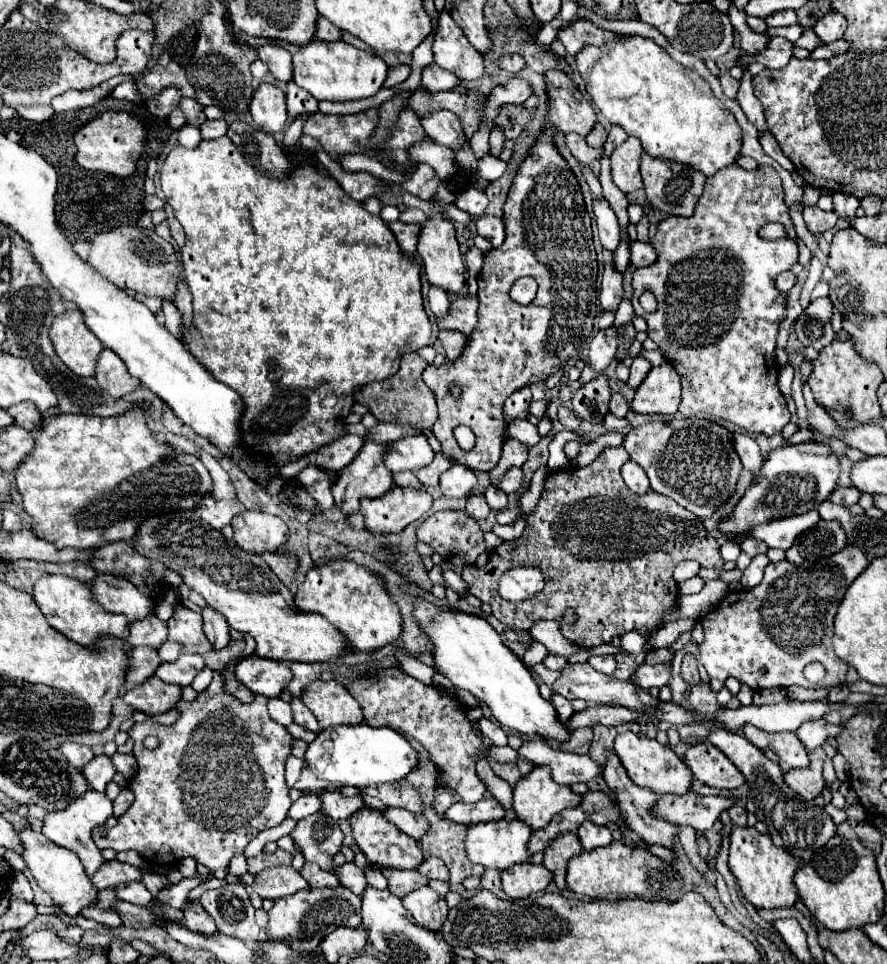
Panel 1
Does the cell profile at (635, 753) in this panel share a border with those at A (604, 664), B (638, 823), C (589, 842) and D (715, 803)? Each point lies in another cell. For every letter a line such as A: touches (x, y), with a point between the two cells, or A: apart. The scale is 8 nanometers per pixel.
A: apart
B: touches (631, 778)
C: apart
D: touches (675, 794)

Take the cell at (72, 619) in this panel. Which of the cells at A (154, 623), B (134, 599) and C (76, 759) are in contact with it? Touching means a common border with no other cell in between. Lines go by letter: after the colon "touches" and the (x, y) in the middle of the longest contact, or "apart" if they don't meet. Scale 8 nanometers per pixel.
A: touches (128, 630)
B: touches (105, 608)
C: apart

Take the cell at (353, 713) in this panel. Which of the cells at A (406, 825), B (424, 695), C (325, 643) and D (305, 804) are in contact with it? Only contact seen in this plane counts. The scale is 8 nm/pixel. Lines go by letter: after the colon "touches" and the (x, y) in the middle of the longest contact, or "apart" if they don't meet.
A: apart
B: touches (357, 701)
C: apart
D: apart

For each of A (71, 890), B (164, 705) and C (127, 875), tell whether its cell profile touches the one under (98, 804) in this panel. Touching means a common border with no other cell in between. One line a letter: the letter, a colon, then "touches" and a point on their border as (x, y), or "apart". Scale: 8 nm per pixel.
A: touches (68, 850)
B: apart
C: touches (98, 869)

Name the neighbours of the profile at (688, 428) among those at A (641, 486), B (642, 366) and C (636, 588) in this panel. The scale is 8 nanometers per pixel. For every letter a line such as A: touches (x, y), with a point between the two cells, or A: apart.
A: touches (643, 471)
B: apart
C: touches (676, 502)

